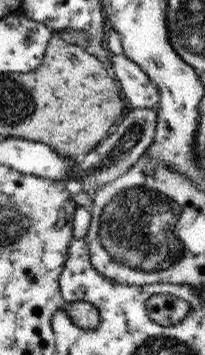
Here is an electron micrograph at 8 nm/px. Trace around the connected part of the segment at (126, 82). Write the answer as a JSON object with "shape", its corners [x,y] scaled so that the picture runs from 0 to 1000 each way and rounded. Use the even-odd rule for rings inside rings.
{"shape":[[[537,149],[532,180],[556,220],[605,248],[595,270],[634,293],[634,304],[751,304],[776,276],[761,242],[659,175],[624,169],[600,152]]]}

